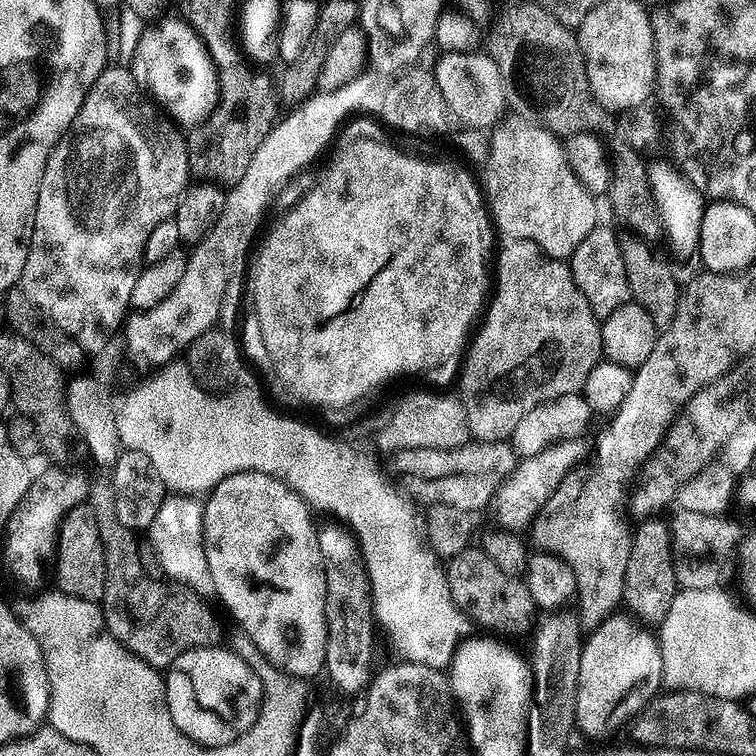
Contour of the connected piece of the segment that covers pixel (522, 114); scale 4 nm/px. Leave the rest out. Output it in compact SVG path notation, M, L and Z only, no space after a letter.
M535 2L520 4L517 8L510 9L500 21L498 20L491 25L492 33L489 36L487 33L486 51L494 58L494 62L498 62L498 70L502 70L502 82L506 86L508 108L516 111L513 113L519 119L538 124L548 129L557 138L567 138L583 132L605 134L604 132L617 131L618 124L613 113L607 112L590 90L586 62L580 49L577 33L573 29L562 26L562 22L554 18L554 14L550 14Z

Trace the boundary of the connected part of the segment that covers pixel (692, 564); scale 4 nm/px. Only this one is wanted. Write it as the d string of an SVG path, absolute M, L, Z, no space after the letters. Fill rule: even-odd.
M680 508L670 516L672 530L672 561L676 571L676 583L680 588L710 590L724 588L738 576L740 549L746 532L736 520L727 515L697 514L695 510Z

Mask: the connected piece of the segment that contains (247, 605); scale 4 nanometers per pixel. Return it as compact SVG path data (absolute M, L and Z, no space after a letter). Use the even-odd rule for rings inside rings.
M239 472L230 474L218 482L212 491L207 493L202 504L202 531L204 533L204 553L208 563L208 575L216 587L215 595L220 596L222 603L228 607L228 612L240 623L243 635L252 641L254 646L263 654L275 668L280 668L286 674L309 678L316 676L325 669L324 659L326 658L326 574L320 559L320 532L312 525L313 509L297 492L290 490L290 486L278 478L270 478L261 472Z

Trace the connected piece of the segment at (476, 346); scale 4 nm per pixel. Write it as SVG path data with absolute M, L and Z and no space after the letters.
M505 239L503 243L496 264L494 260L494 291L482 316L480 333L478 328L462 356L464 369L460 372L458 391L459 402L466 410L471 439L486 442L507 441L518 422L539 404L583 393L586 377L604 354L601 321L594 310L590 310L586 294L578 290L571 267L563 260L548 256L529 240Z

